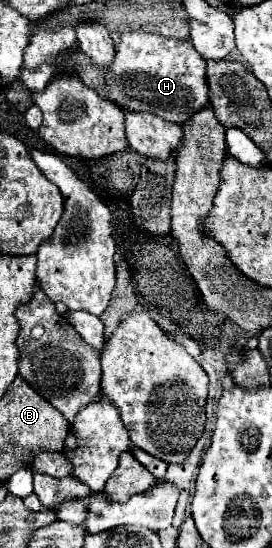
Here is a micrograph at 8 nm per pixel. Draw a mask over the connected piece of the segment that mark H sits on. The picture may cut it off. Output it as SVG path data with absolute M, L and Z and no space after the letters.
M123 33L119 37L119 43L115 45L115 57L109 65L93 65L85 53L81 53L79 47L69 49L69 53L47 59L37 67L35 71L21 67L19 79L25 83L25 87L31 93L41 93L47 83L59 75L59 73L71 73L79 77L85 85L95 89L99 97L109 99L117 107L135 111L135 113L153 113L165 121L185 125L193 113L207 107L207 71L205 71L205 59L197 53L193 43L189 39L173 39L173 37L159 37L151 33Z

